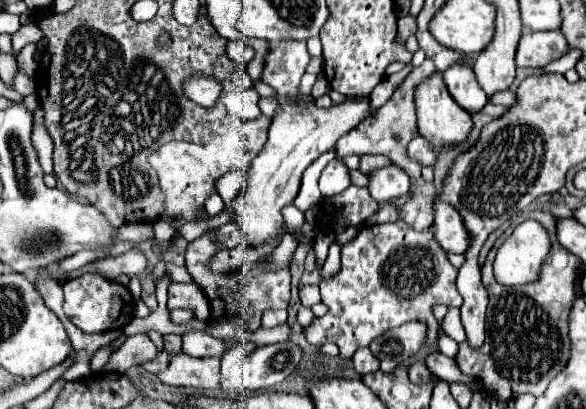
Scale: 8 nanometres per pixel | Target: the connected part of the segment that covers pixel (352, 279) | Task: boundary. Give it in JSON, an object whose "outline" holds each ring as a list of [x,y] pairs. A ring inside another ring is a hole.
{"outline":[[[403,220],[393,224],[365,226],[355,240],[341,248],[341,270],[329,280],[321,282],[321,302],[327,304],[327,314],[315,318],[305,328],[305,338],[311,346],[333,342],[339,346],[339,368],[353,354],[369,346],[379,334],[403,322],[423,320],[431,322],[431,334],[427,334],[425,346],[437,342],[437,320],[433,316],[435,304],[459,308],[461,298],[455,288],[457,268],[449,262],[447,252],[435,240],[433,226],[423,232],[413,230]]]}

